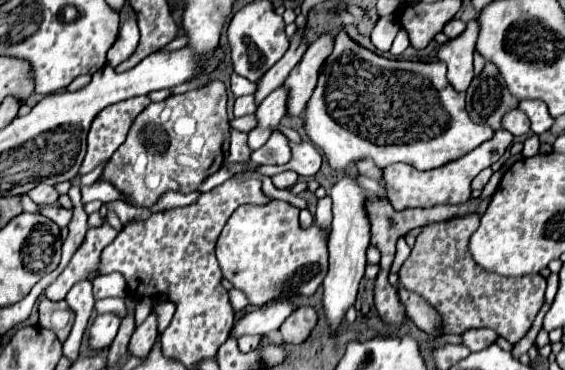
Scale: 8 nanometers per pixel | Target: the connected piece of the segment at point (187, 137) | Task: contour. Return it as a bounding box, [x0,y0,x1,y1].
[101,81,229,207]

